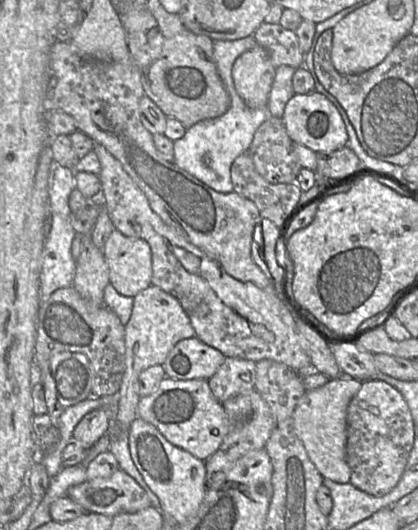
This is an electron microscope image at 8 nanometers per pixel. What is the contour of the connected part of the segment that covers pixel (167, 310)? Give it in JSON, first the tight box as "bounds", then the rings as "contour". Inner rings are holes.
{"bounds":[117,285,195,431],"contour":[[[150,285],[134,297],[132,314],[125,325],[125,371],[118,392],[117,421],[122,429],[129,431],[132,422],[138,416],[140,373],[151,366],[163,365],[168,354],[179,341],[195,336],[195,330],[188,315],[173,295]]]}

